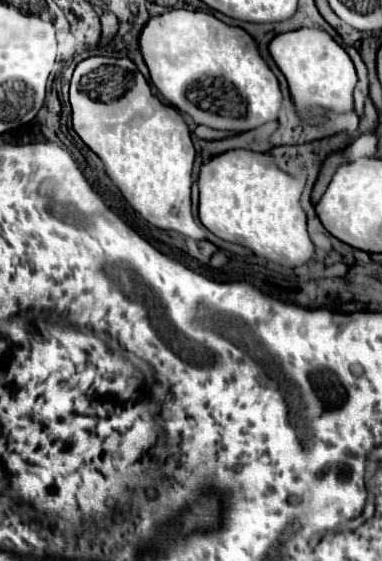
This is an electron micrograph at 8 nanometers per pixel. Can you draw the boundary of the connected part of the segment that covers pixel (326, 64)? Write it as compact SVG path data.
M298 29L276 35L270 41L270 55L278 69L284 73L290 93L296 99L296 105L304 109L306 105L318 105L334 113L354 111L352 91L358 83L356 69L348 53L322 29Z

